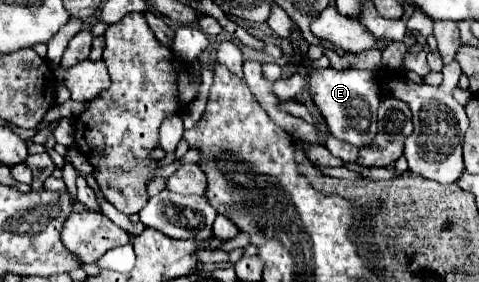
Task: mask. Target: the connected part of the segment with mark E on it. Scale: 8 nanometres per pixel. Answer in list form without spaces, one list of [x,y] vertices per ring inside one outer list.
[[[309,69],[307,91],[317,105],[323,121],[329,127],[329,133],[337,139],[349,141],[355,147],[371,145],[377,135],[377,107],[381,103],[379,85],[373,79],[371,71],[337,71],[337,69]]]

